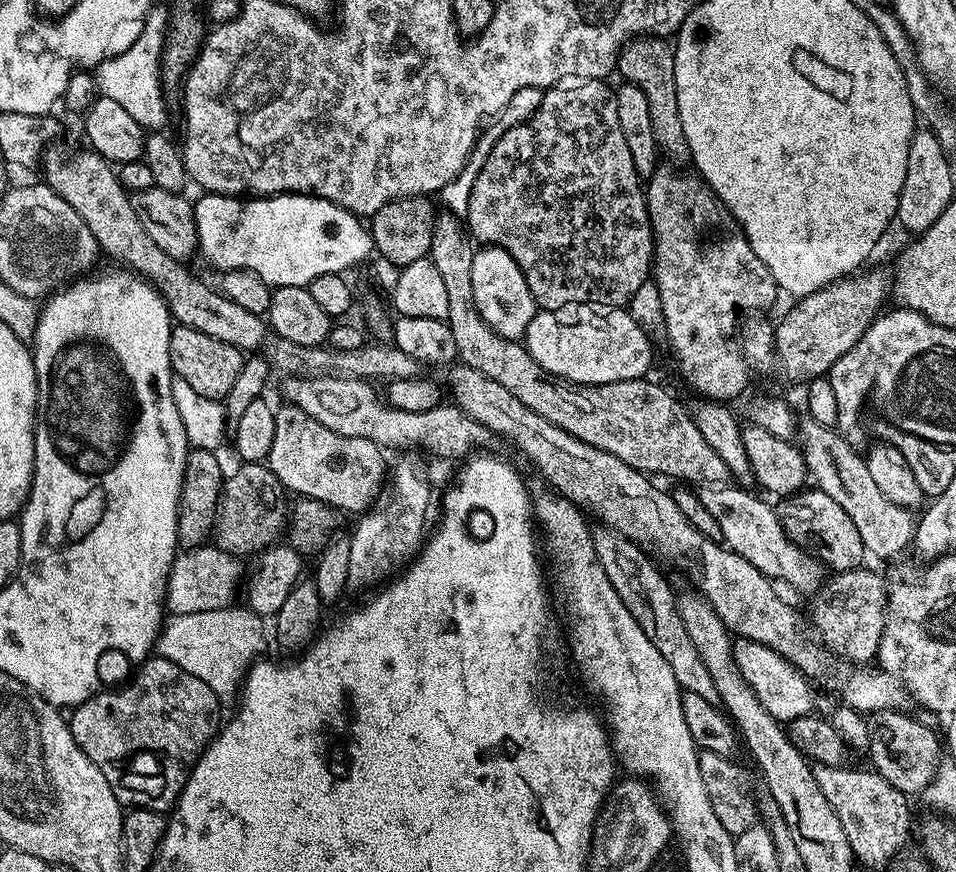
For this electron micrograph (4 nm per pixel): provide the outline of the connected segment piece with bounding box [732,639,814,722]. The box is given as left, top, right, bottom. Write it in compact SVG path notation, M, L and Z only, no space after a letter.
M737 639L733 643L732 653L736 665L742 670L742 676L746 678L746 682L754 690L754 694L758 694L758 700L762 702L762 706L766 706L766 710L774 719L791 722L809 715L813 711L813 681L802 675L782 654L775 652L762 642L741 639Z

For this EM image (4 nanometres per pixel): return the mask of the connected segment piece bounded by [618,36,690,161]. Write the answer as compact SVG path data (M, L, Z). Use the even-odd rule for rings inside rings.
M637 36L628 41L620 52L618 72L627 83L638 86L646 94L650 105L650 123L654 125L654 138L661 153L669 152L676 160L688 160L688 139L682 130L682 118L678 114L678 86L674 82L674 58L676 53L667 39L659 36Z

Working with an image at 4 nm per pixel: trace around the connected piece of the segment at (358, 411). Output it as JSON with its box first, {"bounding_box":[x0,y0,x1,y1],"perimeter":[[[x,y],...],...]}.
{"bounding_box":[283,376,490,460],"perimeter":[[[290,376],[283,381],[284,400],[298,410],[306,410],[314,422],[322,422],[326,430],[334,430],[343,436],[366,438],[379,444],[381,449],[396,448],[408,450],[415,446],[425,448],[444,460],[467,457],[479,444],[490,439],[487,428],[483,428],[474,418],[467,416],[461,408],[448,402],[441,402],[436,408],[425,413],[408,413],[406,410],[392,408],[372,390],[373,385],[350,376]]]}

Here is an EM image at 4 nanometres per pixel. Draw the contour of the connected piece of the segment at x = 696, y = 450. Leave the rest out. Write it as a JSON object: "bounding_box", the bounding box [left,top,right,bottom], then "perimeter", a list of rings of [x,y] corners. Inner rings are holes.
{"bounding_box":[430,210,729,486],"perimeter":[[[447,210],[441,211],[434,222],[434,238],[432,239],[432,251],[430,259],[434,262],[434,266],[438,266],[438,274],[442,274],[442,283],[446,286],[446,310],[448,311],[448,325],[450,326],[450,334],[454,334],[454,346],[459,363],[470,366],[474,370],[482,370],[482,374],[486,374],[486,378],[494,378],[494,382],[506,386],[506,390],[510,390],[510,394],[514,394],[514,398],[518,398],[518,402],[522,402],[522,406],[530,406],[530,410],[534,410],[534,414],[542,414],[542,418],[546,418],[546,422],[554,422],[554,426],[558,426],[562,430],[566,430],[570,434],[574,434],[574,438],[578,438],[582,442],[586,442],[595,448],[606,450],[610,454],[614,454],[618,458],[622,458],[622,462],[626,462],[626,466],[636,468],[639,472],[645,474],[653,474],[652,472],[661,472],[664,476],[677,476],[677,481],[687,482],[692,486],[703,486],[706,484],[722,484],[729,479],[728,467],[726,462],[722,462],[722,458],[718,458],[718,454],[714,450],[714,446],[710,446],[710,442],[706,442],[706,438],[702,438],[702,430],[698,430],[698,426],[692,420],[692,412],[684,409],[666,389],[660,384],[651,384],[648,378],[632,381],[610,382],[606,385],[582,385],[573,384],[562,377],[555,376],[554,373],[547,372],[542,366],[534,360],[528,353],[523,343],[515,340],[507,340],[502,338],[496,331],[491,328],[482,318],[482,314],[478,314],[478,306],[474,302],[474,286],[470,283],[470,266],[474,266],[474,244],[470,239],[470,233],[466,227],[465,221],[461,217]]]}

